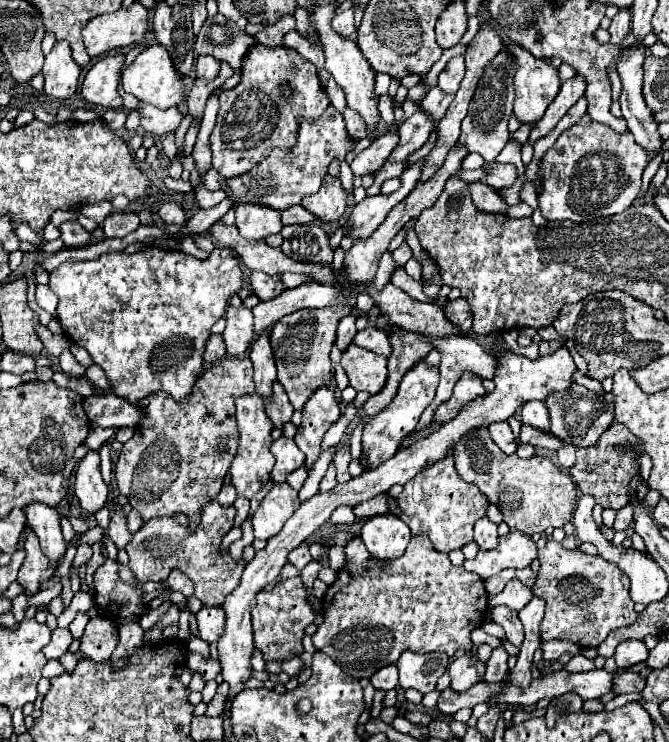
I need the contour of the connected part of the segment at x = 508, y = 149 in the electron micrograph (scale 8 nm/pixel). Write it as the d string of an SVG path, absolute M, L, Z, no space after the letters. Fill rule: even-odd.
M508 141L508 145L502 149L500 153L500 163L514 163L518 169L518 176L522 176L525 171L525 166L521 159L521 149L522 145L518 141Z

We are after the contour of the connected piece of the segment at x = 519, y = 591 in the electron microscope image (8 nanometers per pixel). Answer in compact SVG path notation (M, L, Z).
M512 579L508 581L501 593L489 597L488 607L505 605L514 611L520 611L530 599L532 599L532 589L522 585L518 579Z

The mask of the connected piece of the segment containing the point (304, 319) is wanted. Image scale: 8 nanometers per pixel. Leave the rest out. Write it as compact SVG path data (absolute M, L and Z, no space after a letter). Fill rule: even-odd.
M348 295L352 297L348 305L336 305L328 309L300 309L282 317L282 321L278 321L270 331L270 343L278 367L278 381L286 389L294 409L302 409L318 387L326 387L330 383L330 349L334 345L334 333L338 321L348 315L354 305L354 295Z

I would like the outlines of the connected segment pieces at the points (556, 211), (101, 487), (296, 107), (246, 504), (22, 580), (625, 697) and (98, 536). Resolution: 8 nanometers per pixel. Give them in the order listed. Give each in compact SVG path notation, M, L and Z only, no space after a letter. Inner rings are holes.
M584 115L576 125L566 129L550 147L550 151L542 157L542 185L538 191L538 207L548 221L588 221L594 217L622 213L638 197L642 187L642 171L648 163L650 157L642 153L642 145L638 145L630 133L618 135L612 127L596 123L588 115Z
M90 449L80 459L74 475L74 495L80 499L82 509L88 513L104 507L108 499L108 487L104 485L100 473L100 451Z
M258 43L244 57L240 75L242 79L232 91L220 93L220 111L210 135L212 165L224 177L238 177L238 173L250 171L266 153L270 153L270 149L290 149L290 145L298 141L298 121L314 121L330 103L318 79L316 65L302 59L294 49ZM284 81L290 81L294 89L288 103L274 99L274 87Z
M239 496L239 502L235 502L233 506L236 508L236 516L234 527L241 527L245 519L247 519L250 510L250 500L246 497Z
M26 525L24 531L24 551L26 551L26 559L22 563L22 569L18 571L18 583L24 585L28 595L34 595L38 591L38 585L54 575L54 569L50 567L46 555L42 553L38 545L38 537L34 537L30 525Z
M633 692L633 693L625 693L616 695L615 698L613 698L611 701L609 701L607 704L605 704L604 709L606 711L612 711L616 708L622 707L626 703L630 703L633 701L639 701L641 700L641 693Z
M98 525L90 528L86 533L83 534L82 538L78 542L78 546L84 543L92 546L94 543L102 539L103 533L103 529Z

